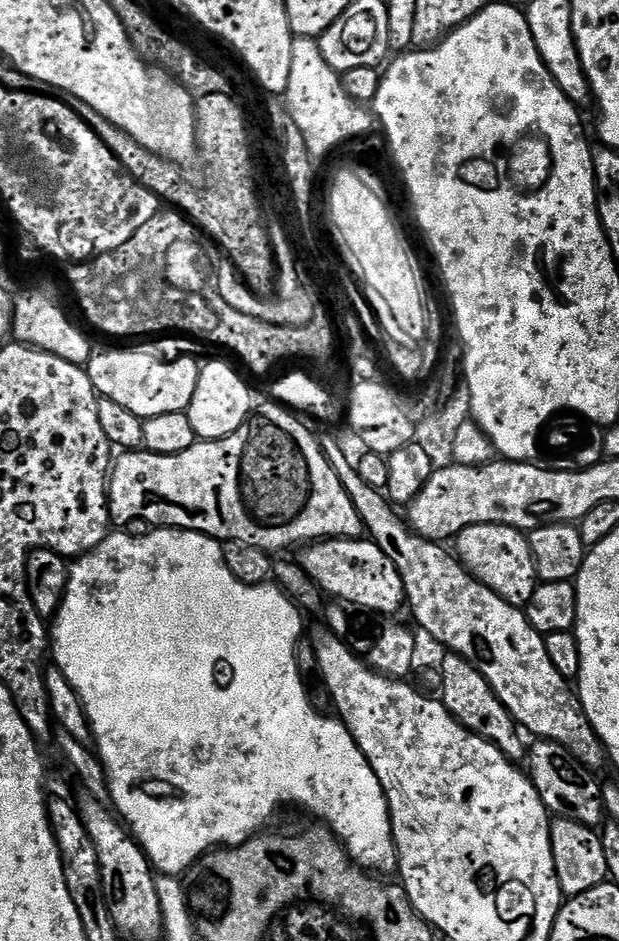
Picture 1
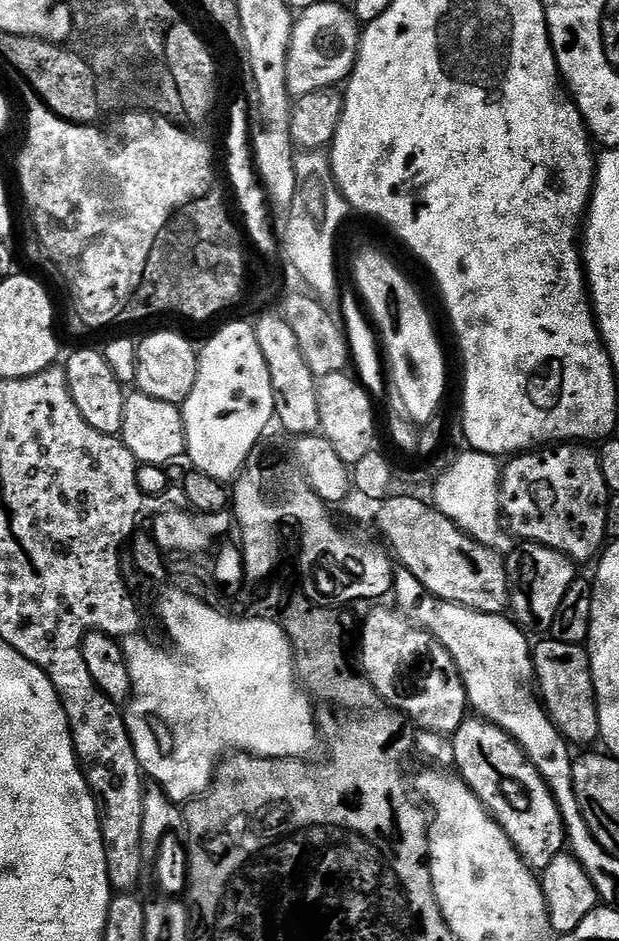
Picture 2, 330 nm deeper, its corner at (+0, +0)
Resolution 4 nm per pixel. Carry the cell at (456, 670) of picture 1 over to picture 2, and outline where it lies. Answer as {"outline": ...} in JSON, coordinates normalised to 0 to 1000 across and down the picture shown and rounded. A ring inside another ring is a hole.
{"outline":[[[753,763],[727,785],[733,793],[733,816],[750,834],[780,852],[805,878],[811,878],[848,920],[858,927],[877,929],[882,920],[914,901],[911,870],[885,832],[853,809],[838,791],[803,769]]]}

